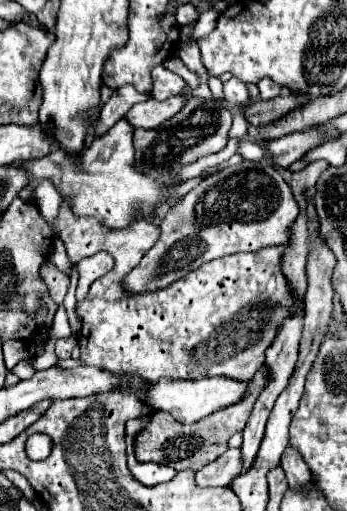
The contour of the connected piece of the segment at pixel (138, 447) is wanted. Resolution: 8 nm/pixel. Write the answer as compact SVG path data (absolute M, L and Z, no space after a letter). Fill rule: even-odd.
M264 364L252 376L250 386L244 392L244 398L238 404L232 404L232 406L222 408L222 410L216 410L214 414L210 414L204 420L200 420L196 424L190 424L190 426L176 422L166 412L152 412L148 426L142 432L138 432L138 436L134 438L136 460L138 462L166 464L166 466L172 466L176 472L180 472L180 470L196 472L196 470L204 468L206 464L214 462L218 456L222 456L228 450L230 436L244 428L244 424L246 424L246 420L248 420L248 416L252 412L252 406L254 406L258 394L264 390L264 382L268 382L268 374L270 374L270 370Z

